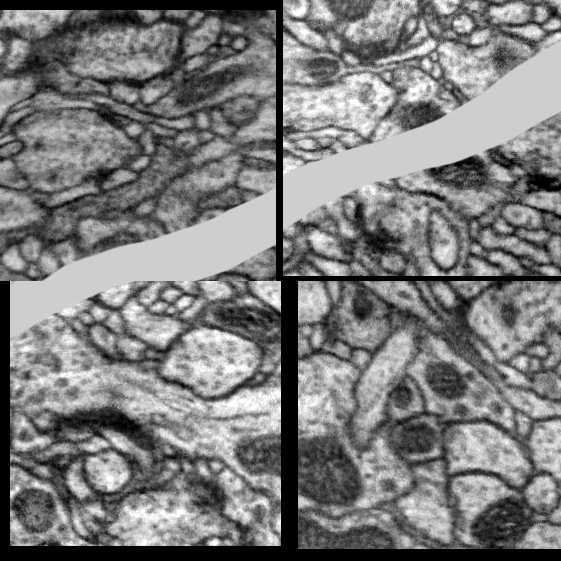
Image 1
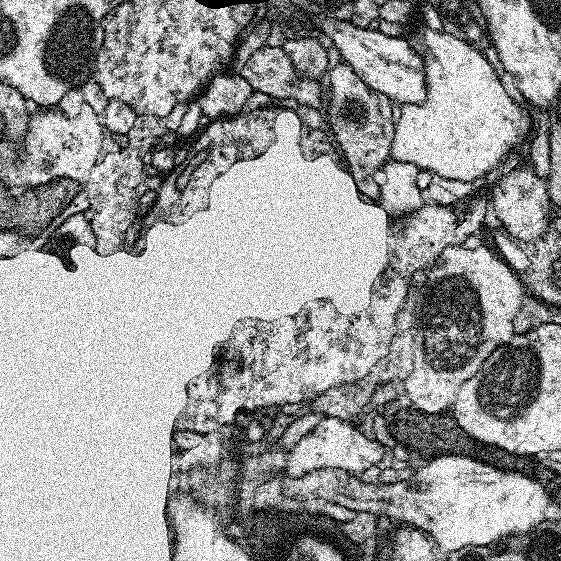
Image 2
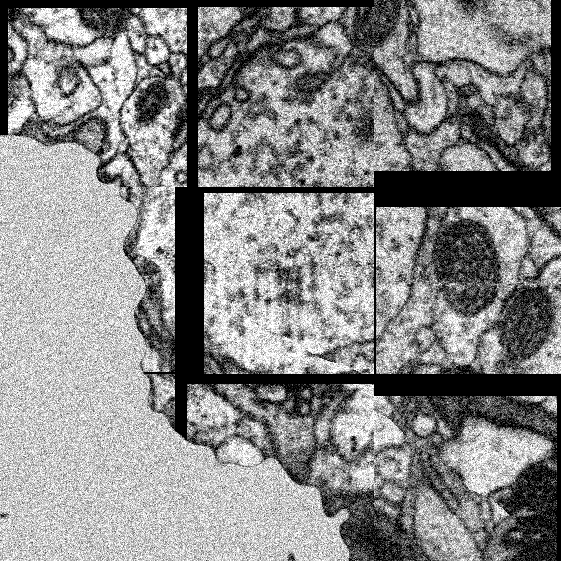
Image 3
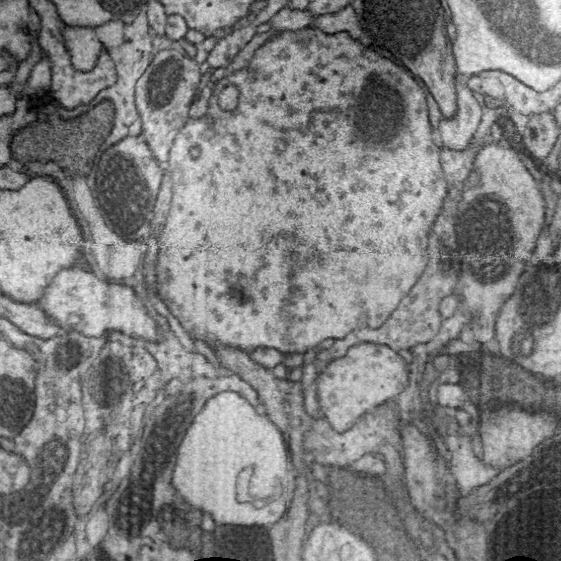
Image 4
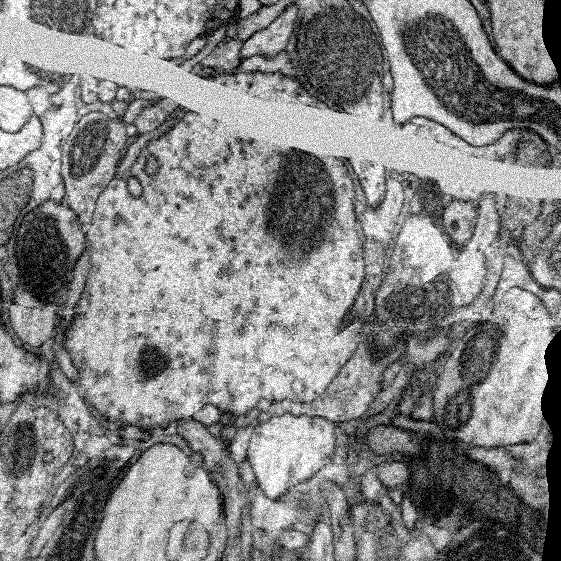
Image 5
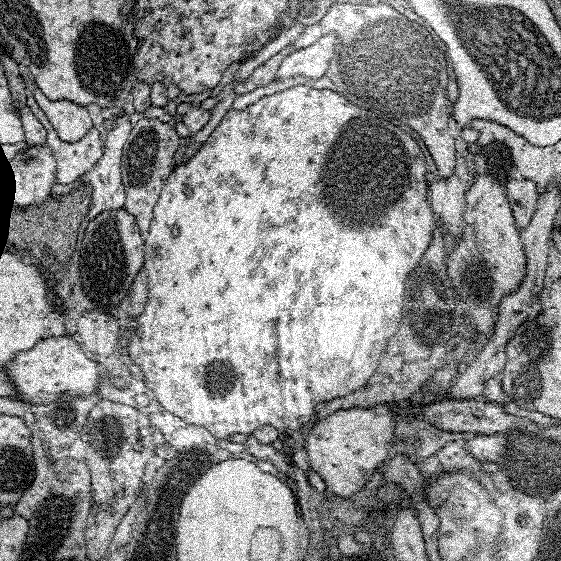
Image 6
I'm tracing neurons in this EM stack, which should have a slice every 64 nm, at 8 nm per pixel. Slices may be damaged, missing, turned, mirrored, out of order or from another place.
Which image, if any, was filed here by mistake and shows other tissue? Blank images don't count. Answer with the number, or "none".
1

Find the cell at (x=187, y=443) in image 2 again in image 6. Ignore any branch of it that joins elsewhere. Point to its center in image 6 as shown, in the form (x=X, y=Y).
(x=266, y=434)

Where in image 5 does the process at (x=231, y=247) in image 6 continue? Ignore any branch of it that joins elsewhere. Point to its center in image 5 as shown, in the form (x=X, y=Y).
(x=238, y=283)

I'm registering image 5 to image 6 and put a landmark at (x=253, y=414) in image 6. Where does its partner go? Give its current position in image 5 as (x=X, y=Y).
(x=176, y=410)

